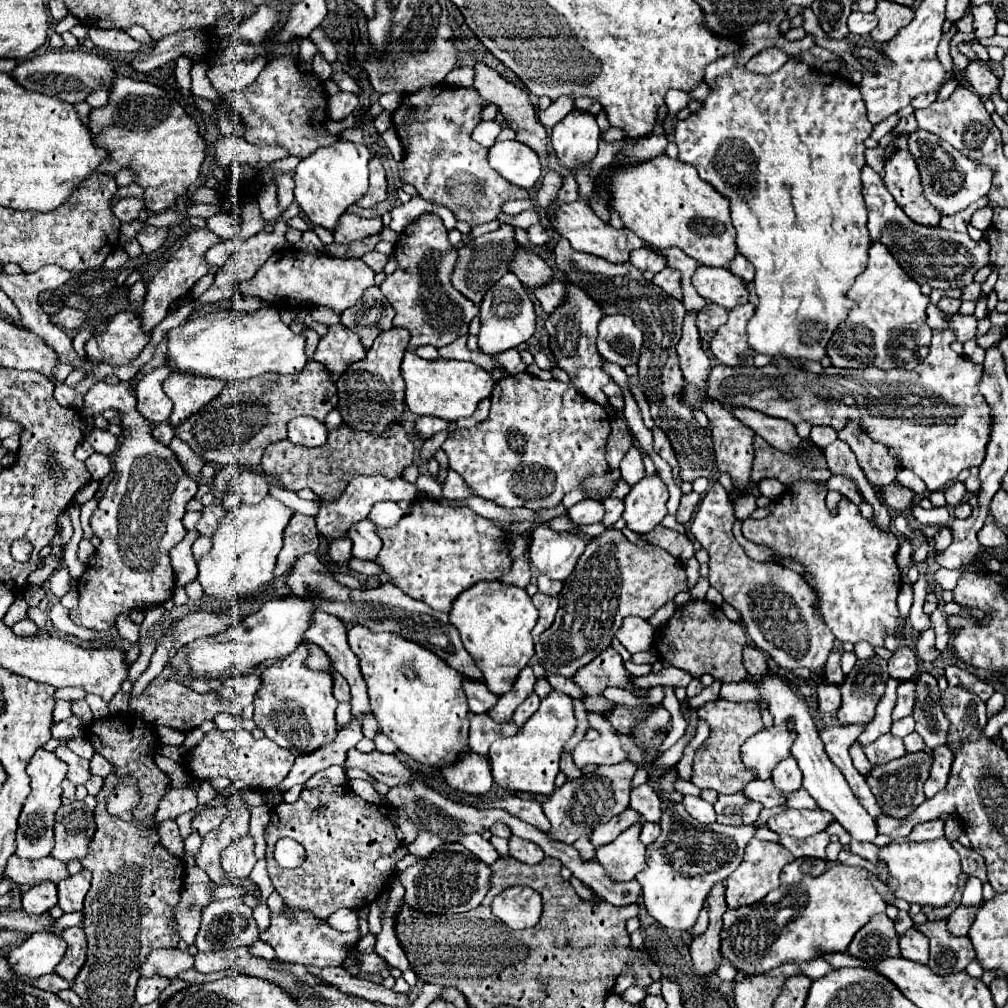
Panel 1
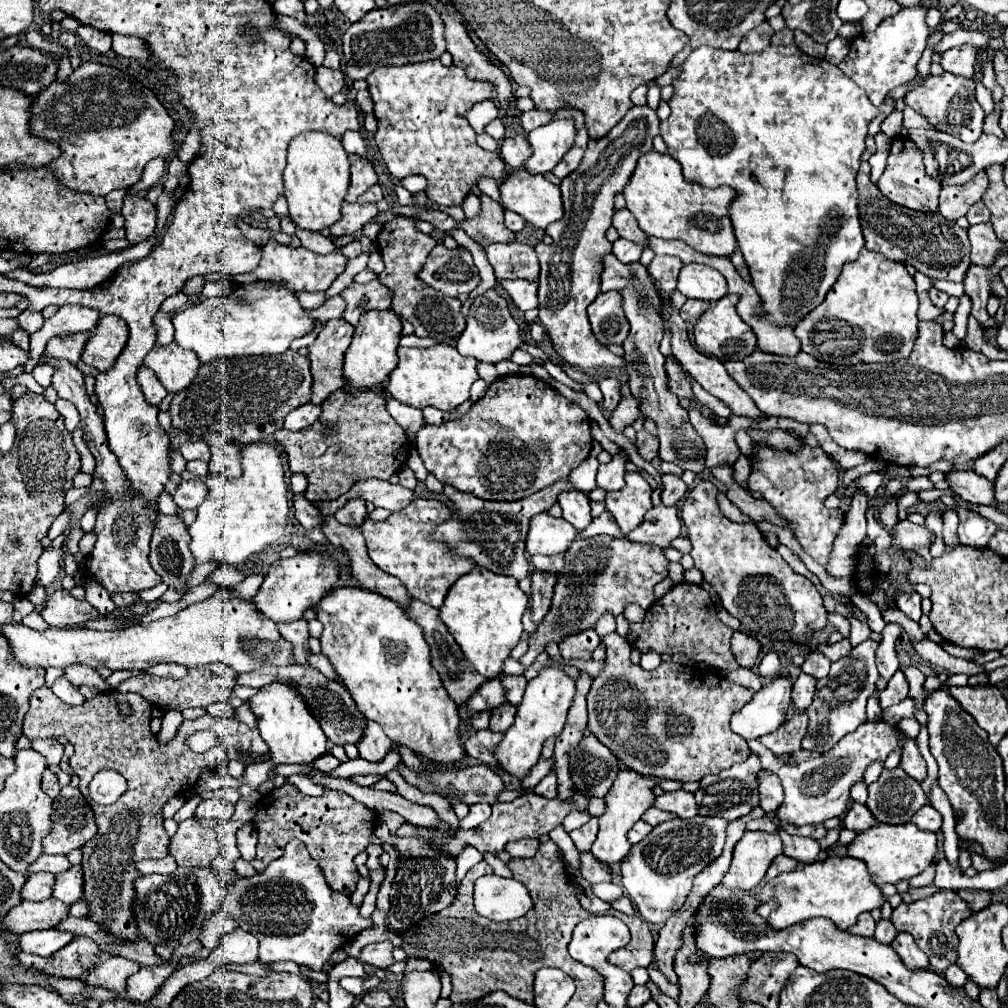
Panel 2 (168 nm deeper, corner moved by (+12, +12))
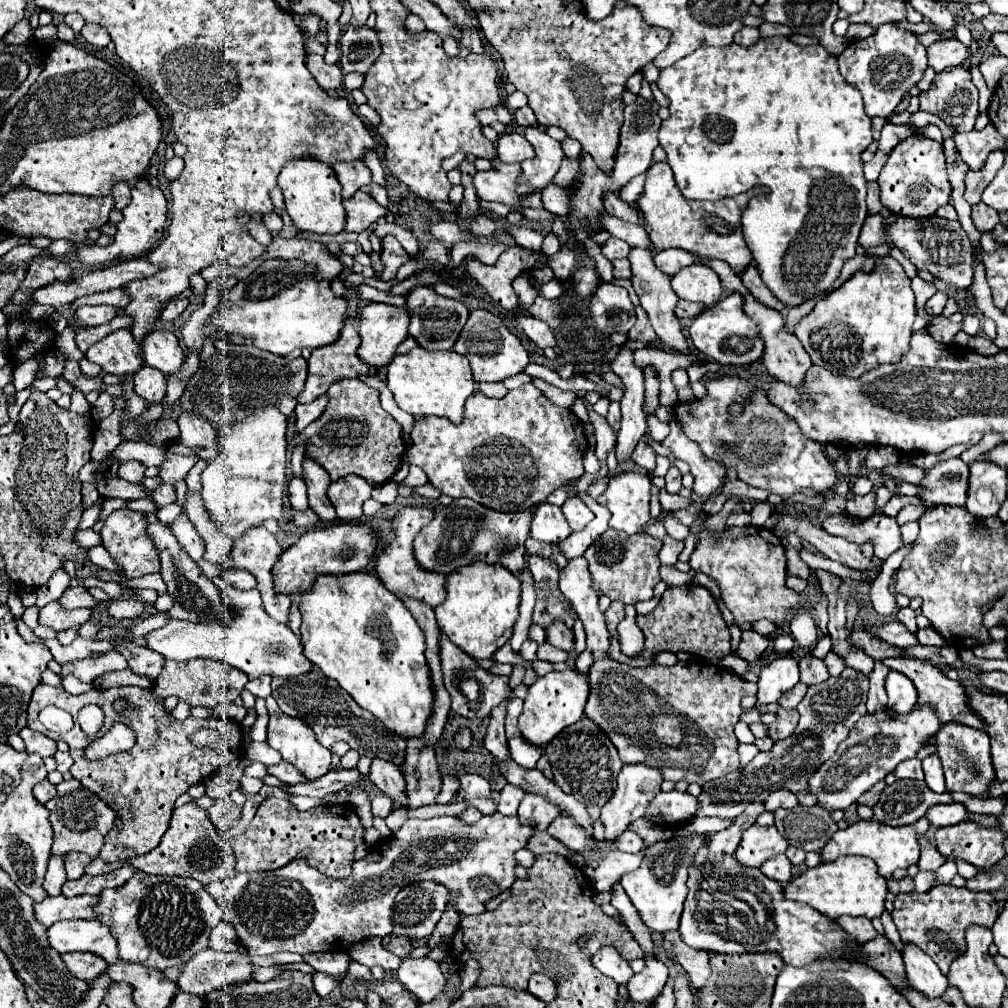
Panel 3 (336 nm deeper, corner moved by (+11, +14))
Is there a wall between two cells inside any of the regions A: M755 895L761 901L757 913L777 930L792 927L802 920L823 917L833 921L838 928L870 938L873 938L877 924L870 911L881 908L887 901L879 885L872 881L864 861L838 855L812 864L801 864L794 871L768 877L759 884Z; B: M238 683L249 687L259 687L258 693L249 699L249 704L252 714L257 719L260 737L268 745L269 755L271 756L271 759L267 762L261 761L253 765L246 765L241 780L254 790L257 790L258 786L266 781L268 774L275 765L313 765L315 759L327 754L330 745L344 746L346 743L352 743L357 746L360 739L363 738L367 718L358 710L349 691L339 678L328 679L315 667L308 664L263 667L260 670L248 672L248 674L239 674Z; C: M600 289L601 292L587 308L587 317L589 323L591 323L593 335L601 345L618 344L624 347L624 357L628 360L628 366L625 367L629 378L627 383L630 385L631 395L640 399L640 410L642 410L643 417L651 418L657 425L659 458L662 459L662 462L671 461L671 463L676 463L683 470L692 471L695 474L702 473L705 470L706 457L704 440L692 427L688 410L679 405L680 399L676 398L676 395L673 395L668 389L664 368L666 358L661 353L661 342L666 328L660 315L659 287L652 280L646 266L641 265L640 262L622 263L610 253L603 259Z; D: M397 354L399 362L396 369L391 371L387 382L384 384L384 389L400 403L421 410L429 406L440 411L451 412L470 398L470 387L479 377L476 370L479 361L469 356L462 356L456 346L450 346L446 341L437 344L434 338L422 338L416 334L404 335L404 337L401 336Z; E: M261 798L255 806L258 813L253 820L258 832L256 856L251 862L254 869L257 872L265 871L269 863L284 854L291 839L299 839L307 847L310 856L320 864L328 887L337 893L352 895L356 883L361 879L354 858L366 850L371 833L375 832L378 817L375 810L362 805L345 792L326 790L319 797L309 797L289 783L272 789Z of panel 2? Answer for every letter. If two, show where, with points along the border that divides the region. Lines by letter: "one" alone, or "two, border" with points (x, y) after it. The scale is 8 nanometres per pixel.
A: two, border (869, 912), (863, 912), (856, 919), (855, 923), (846, 929)
B: two, border (259, 688), (264, 684), (277, 681), (291, 683), (323, 730), (323, 734), (330, 744)
C: two, border (601, 292), (616, 289), (622, 296), (622, 309), (630, 327), (622, 345)
D: two, border (437, 344), (427, 347), (399, 346)
E: one

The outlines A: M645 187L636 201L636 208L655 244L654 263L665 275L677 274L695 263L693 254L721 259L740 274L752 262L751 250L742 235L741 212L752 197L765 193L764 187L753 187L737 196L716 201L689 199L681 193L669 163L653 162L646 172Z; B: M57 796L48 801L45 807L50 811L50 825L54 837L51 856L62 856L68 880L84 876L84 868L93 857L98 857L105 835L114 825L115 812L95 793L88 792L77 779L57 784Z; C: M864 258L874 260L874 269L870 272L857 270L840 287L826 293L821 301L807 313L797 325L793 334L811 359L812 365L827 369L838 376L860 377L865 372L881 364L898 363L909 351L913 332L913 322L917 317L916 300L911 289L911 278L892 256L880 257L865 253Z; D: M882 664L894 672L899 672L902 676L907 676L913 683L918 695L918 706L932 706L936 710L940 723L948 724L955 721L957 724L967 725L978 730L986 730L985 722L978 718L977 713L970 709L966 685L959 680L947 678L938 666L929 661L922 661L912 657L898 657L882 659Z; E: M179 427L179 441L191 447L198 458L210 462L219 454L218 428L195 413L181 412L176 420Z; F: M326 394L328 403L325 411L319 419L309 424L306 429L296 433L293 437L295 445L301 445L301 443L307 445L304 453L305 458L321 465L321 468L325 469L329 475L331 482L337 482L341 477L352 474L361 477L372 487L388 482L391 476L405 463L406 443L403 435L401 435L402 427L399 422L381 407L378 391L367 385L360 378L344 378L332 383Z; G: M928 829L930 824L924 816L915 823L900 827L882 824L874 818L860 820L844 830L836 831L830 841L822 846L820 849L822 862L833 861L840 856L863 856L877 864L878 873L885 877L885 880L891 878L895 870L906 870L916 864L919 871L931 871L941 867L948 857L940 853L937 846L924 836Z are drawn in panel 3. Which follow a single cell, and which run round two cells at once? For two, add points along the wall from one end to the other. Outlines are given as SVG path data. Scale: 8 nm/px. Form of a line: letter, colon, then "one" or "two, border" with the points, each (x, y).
A: two, border (657, 251), (675, 247), (687, 250), (692, 254)
B: two, border (61, 855), (67, 851), (77, 850), (92, 857)
C: one
D: one
E: one
F: one
G: two, border (923, 836), (917, 840), (919, 845), (917, 863)

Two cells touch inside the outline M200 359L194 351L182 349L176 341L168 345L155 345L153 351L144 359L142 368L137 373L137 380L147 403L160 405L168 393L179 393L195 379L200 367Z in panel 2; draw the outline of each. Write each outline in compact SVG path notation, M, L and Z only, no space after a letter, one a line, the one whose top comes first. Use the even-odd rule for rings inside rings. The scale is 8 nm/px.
M176 341L155 345L144 359L143 366L151 369L170 393L179 393L195 379L200 359L194 351L182 349Z
M142 366L138 371L137 380L140 388L142 388L142 394L144 394L147 403L158 406L162 399L169 393L154 372L145 366Z

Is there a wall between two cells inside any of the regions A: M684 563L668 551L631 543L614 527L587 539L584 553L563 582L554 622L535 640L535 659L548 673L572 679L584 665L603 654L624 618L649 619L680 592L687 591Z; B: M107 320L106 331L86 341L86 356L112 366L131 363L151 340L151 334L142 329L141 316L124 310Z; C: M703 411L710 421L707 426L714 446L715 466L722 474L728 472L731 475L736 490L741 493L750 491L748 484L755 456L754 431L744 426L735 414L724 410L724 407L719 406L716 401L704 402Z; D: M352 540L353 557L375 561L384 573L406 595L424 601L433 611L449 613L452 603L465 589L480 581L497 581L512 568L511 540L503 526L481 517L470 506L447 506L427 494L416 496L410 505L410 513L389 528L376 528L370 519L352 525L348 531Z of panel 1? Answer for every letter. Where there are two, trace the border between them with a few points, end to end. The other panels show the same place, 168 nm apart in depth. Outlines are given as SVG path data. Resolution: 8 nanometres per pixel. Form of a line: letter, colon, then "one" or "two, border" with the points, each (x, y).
A: one
B: one
C: one
D: two, border (377, 528), (375, 533), (382, 545), (375, 561)

